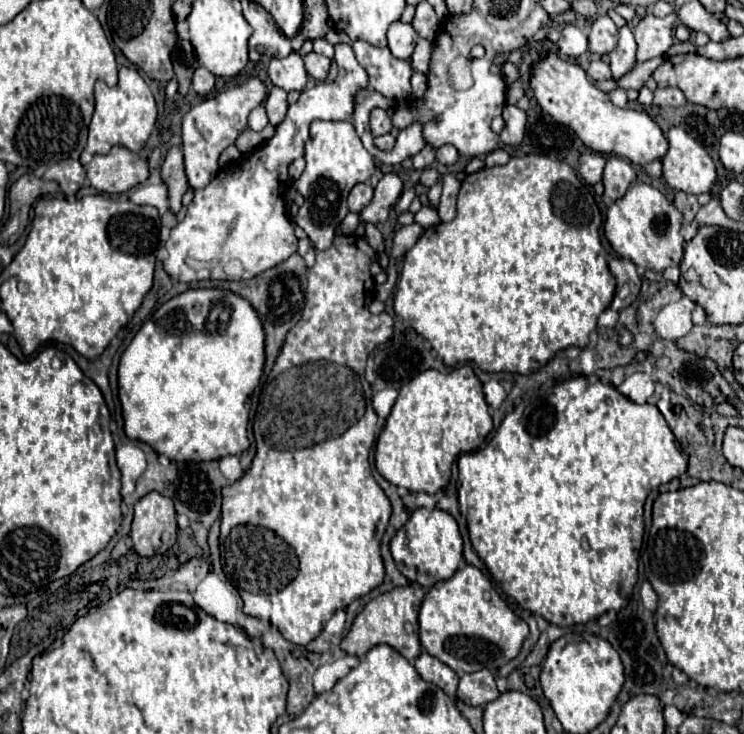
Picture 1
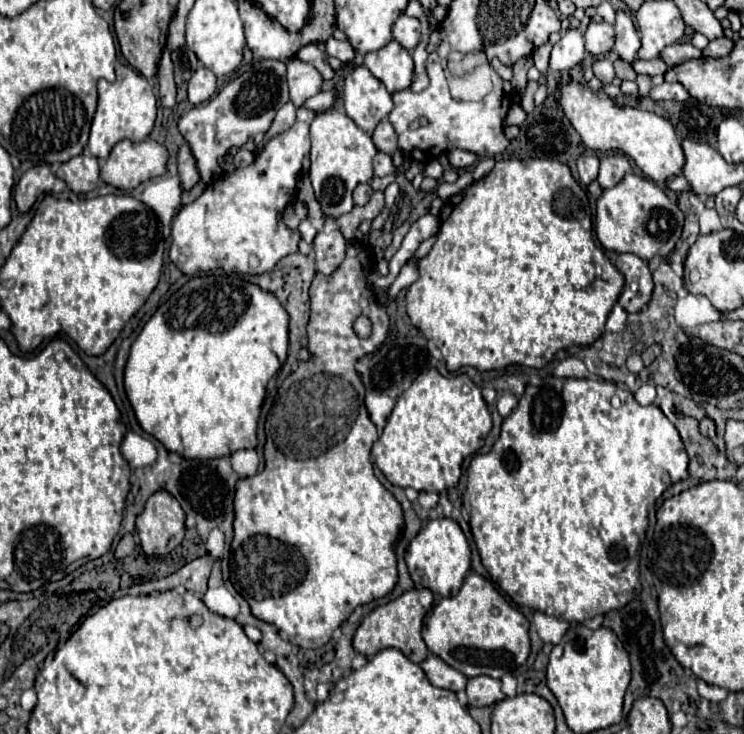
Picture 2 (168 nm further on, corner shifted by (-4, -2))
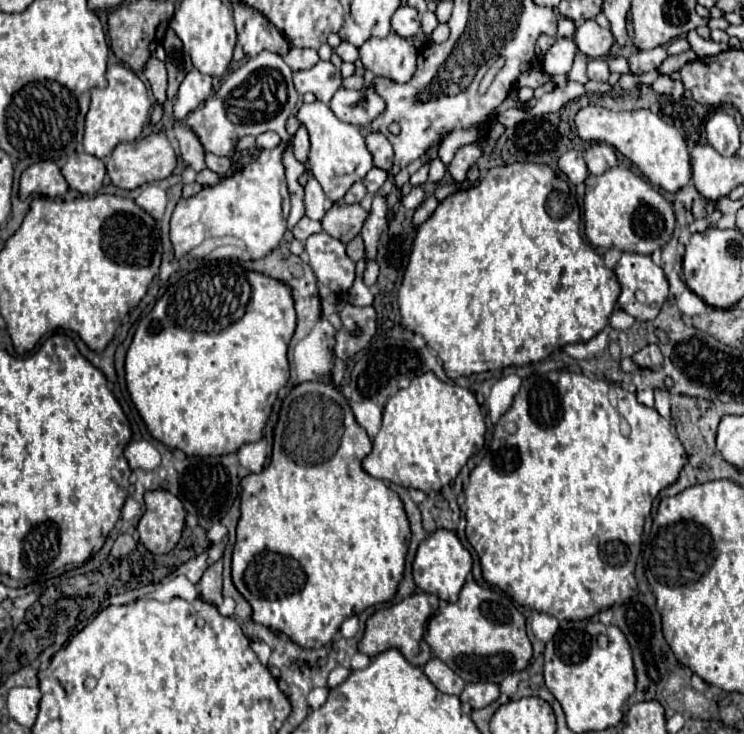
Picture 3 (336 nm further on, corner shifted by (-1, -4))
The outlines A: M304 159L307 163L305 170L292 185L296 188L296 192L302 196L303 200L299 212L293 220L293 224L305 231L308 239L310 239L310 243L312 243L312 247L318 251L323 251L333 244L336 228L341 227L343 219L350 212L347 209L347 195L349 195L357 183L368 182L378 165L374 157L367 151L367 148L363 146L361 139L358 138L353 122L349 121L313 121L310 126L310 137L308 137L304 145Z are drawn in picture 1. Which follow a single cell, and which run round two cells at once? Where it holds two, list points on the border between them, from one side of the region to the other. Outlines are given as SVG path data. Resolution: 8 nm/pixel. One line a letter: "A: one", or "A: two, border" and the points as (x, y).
A: one

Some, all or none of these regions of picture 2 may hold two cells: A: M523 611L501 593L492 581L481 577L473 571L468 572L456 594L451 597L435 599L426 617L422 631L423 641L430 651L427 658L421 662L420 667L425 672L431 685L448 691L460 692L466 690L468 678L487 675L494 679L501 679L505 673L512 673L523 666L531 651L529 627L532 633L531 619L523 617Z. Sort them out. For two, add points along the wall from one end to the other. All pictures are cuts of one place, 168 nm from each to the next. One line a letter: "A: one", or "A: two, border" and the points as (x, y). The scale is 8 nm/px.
A: two, border (430, 654), (436, 654), (467, 678)

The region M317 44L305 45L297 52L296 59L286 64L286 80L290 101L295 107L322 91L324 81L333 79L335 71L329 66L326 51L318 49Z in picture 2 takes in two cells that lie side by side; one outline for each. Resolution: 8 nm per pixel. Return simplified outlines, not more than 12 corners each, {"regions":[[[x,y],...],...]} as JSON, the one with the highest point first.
{"regions":[[[305,45],[296,58],[313,65],[324,81],[333,79],[326,51]],[[286,64],[290,101],[295,107],[322,91],[323,77],[313,65]]]}

